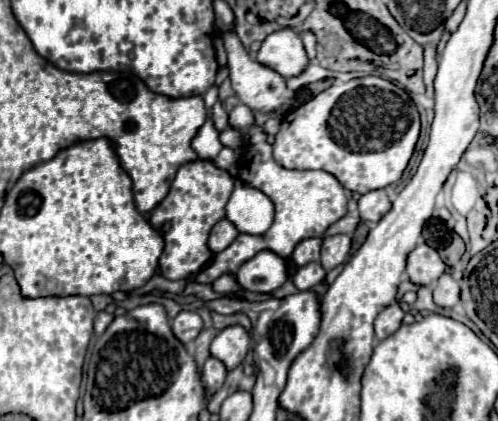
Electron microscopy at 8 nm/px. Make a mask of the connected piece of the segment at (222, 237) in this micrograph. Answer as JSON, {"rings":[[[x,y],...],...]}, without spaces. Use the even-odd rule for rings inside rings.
{"rings":[[[223,219],[223,221],[219,221],[219,223],[211,229],[207,247],[211,249],[211,253],[221,253],[227,245],[231,245],[231,241],[233,241],[237,235],[239,235],[239,231],[233,227],[233,223],[229,223],[227,219]]]}

